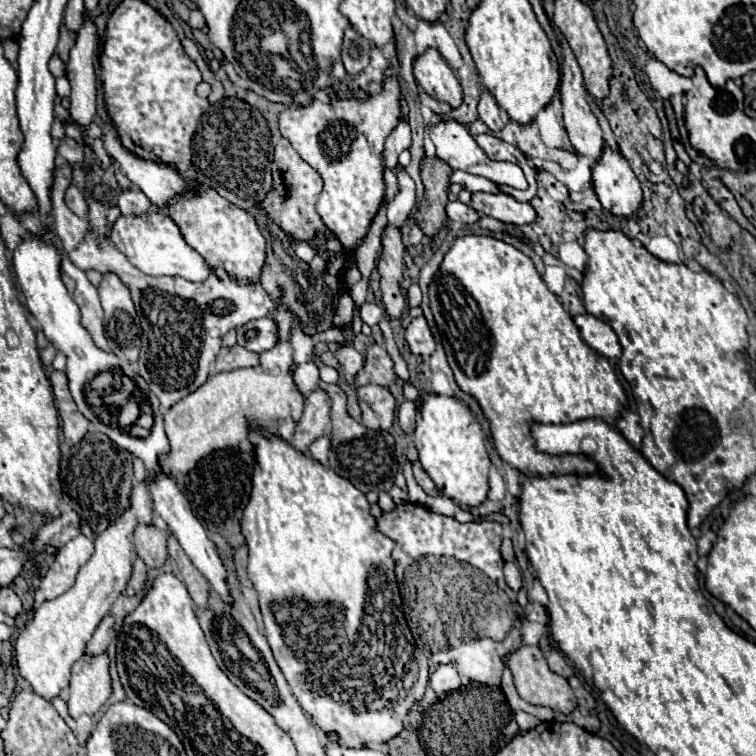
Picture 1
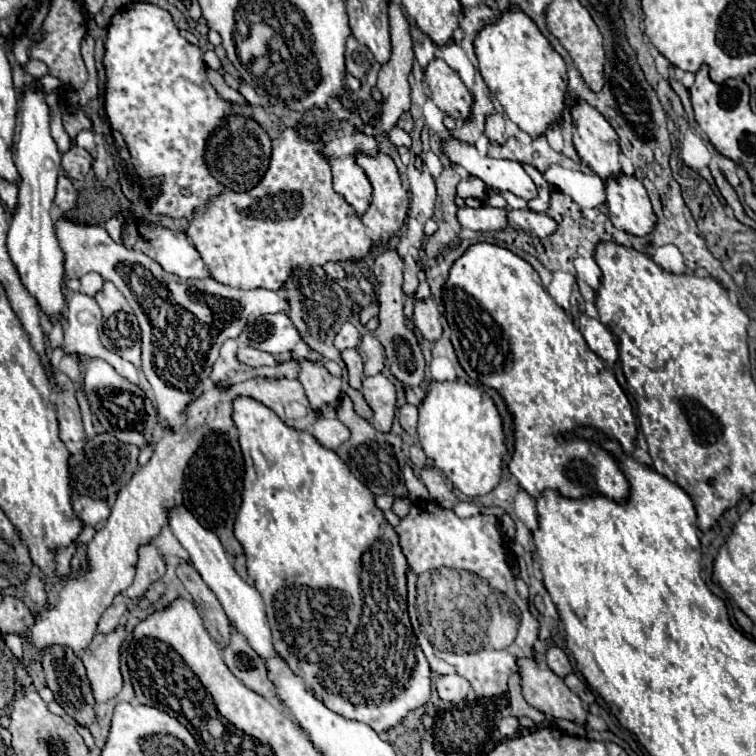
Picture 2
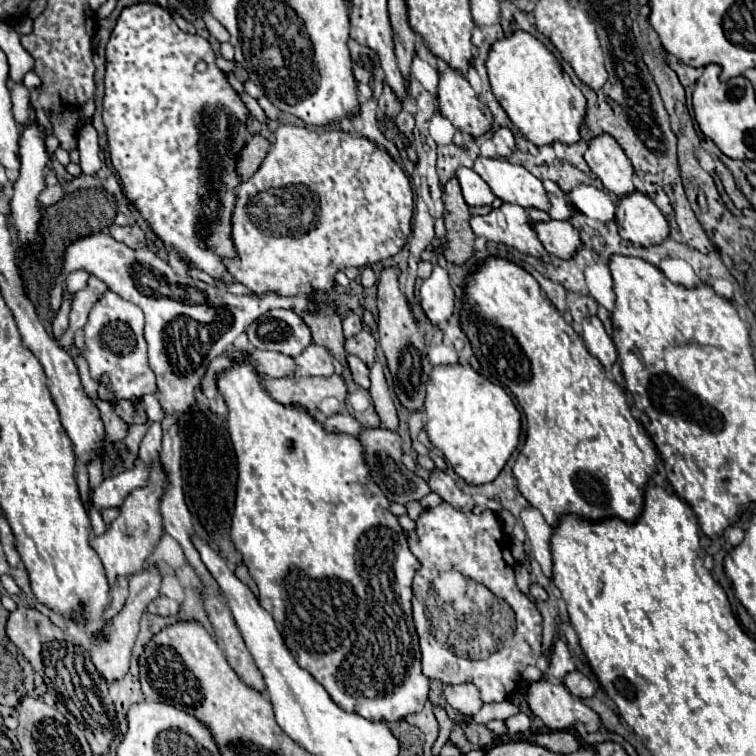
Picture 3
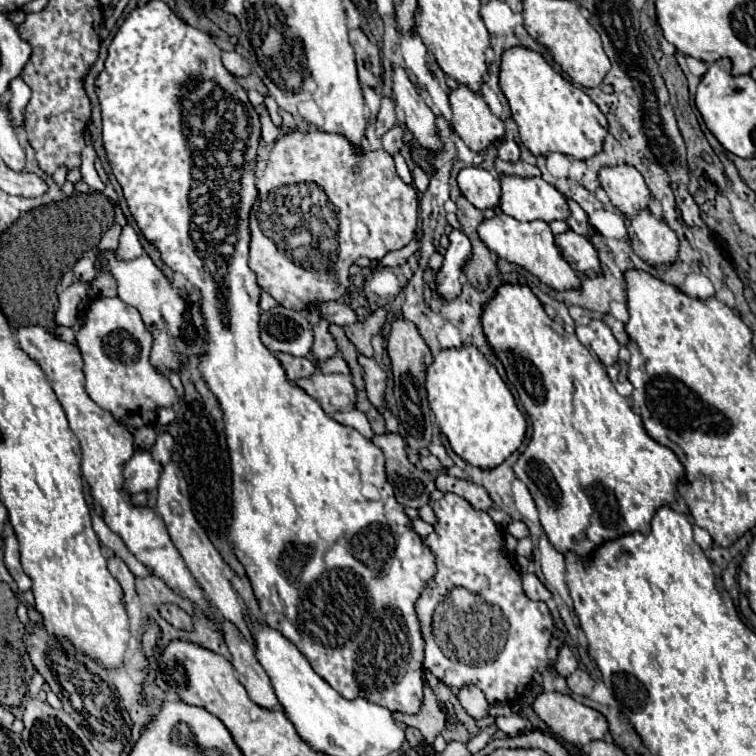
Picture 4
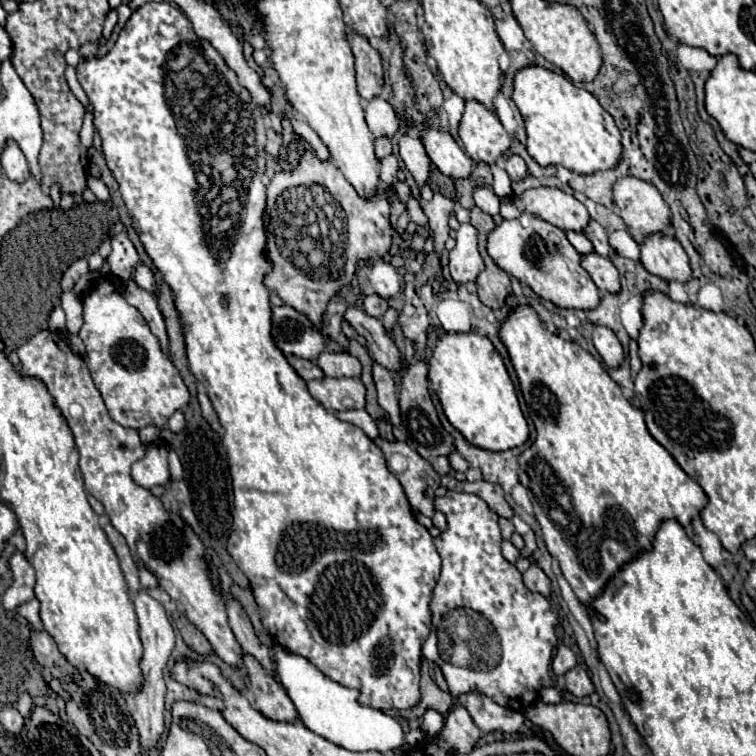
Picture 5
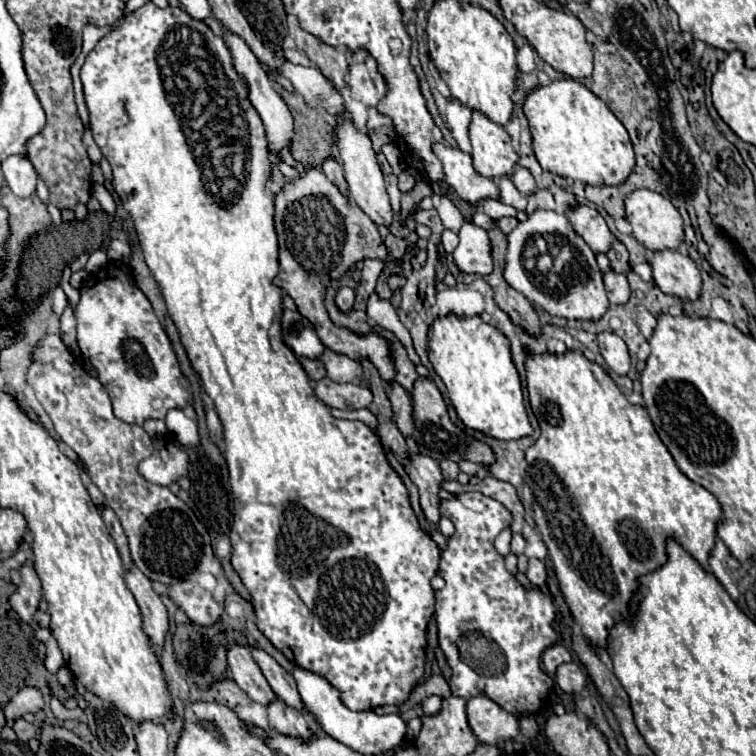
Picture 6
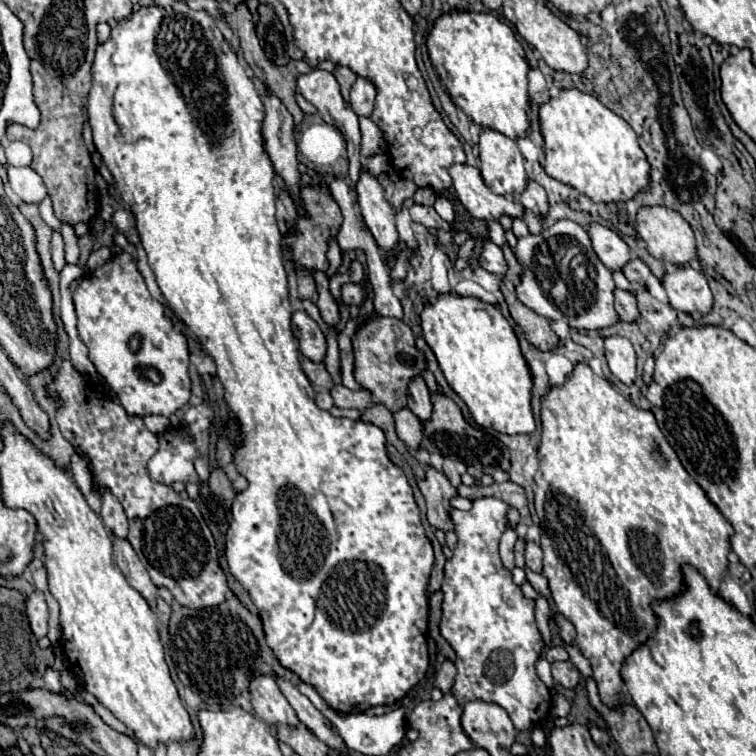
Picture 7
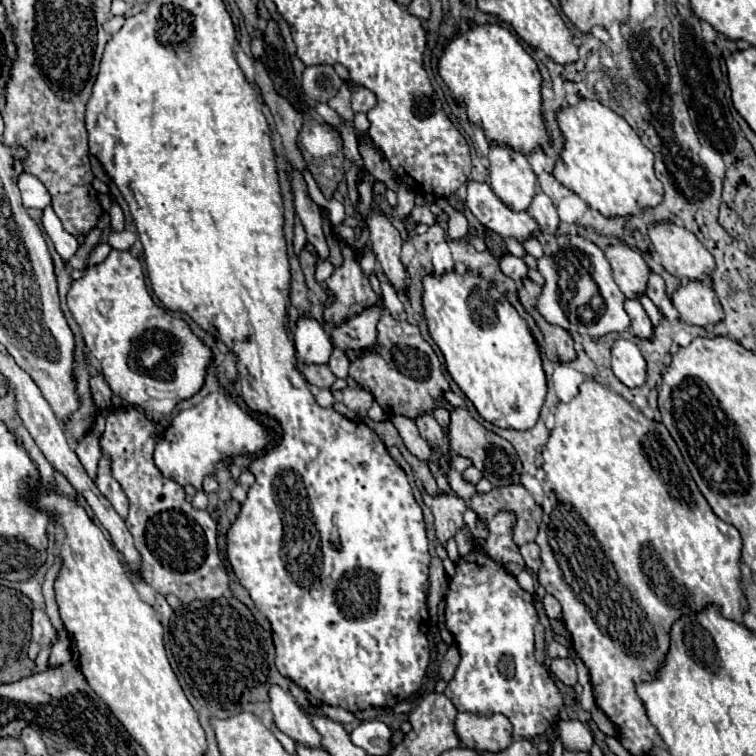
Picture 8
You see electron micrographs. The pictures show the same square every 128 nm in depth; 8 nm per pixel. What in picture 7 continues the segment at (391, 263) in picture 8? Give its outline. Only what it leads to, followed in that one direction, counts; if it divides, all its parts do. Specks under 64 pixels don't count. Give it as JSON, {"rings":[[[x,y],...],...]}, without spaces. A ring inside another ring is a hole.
{"rings":[[[360,168],[360,178],[356,182],[356,200],[364,224],[376,238],[376,244],[394,256],[398,250],[396,214],[390,202],[384,198],[384,188],[380,186],[378,178],[372,176],[366,168]]]}

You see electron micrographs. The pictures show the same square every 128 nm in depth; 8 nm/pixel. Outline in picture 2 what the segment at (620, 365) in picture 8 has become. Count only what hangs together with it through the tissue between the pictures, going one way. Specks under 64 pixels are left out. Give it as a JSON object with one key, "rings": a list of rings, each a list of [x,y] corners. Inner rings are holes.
{"rings":[[[586,314],[578,318],[578,328],[590,350],[598,354],[608,366],[612,366],[618,358],[618,338],[598,318],[590,318]]]}

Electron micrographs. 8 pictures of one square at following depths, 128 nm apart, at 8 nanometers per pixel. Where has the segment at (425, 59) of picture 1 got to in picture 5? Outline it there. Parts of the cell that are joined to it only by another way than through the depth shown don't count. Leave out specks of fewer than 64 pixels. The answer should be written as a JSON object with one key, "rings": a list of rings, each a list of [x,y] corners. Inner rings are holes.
{"rings":[[[466,100],[458,136],[472,160],[488,164],[494,164],[510,148],[510,136],[498,116],[476,100]]]}

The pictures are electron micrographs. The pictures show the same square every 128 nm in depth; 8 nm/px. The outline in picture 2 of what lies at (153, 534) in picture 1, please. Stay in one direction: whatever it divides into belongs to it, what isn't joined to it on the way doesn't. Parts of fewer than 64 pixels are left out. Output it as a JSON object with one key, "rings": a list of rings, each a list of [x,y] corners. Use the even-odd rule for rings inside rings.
{"rings":[[[154,542],[150,544],[142,544],[138,550],[138,564],[136,564],[136,576],[132,586],[126,590],[128,598],[136,604],[138,598],[146,592],[148,584],[160,580],[160,576],[166,572],[166,564],[164,558],[160,556],[158,548]]]}

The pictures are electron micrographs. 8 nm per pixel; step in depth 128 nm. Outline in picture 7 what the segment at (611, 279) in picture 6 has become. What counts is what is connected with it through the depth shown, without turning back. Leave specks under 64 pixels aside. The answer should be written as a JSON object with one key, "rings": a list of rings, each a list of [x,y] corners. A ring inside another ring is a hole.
{"rings":[[[614,288],[614,306],[616,306],[616,312],[618,312],[620,320],[626,320],[626,322],[636,320],[638,308],[636,308],[636,298],[634,298],[632,292]]]}

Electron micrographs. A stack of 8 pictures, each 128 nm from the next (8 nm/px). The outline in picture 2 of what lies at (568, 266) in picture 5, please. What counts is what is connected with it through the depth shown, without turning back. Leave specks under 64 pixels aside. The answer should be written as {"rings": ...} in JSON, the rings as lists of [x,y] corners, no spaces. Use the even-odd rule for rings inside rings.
{"rings":[[[458,208],[458,222],[462,228],[470,230],[500,230],[506,228],[506,210],[504,208]]]}

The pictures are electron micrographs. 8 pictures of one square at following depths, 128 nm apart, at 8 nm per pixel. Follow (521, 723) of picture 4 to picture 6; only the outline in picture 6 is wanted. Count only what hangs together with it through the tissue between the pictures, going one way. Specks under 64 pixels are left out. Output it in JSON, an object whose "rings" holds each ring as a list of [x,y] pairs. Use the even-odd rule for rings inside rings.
{"rings":[[[484,694],[470,698],[466,702],[466,712],[472,732],[484,744],[498,744],[502,740],[514,738],[520,732],[518,718]]]}

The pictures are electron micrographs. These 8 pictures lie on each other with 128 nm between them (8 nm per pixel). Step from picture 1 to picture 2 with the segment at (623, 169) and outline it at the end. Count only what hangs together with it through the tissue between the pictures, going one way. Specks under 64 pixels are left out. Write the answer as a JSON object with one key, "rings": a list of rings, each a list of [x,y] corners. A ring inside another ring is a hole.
{"rings":[[[620,172],[606,178],[604,184],[612,224],[634,236],[648,234],[656,224],[656,216],[642,182],[636,176],[626,176]]]}

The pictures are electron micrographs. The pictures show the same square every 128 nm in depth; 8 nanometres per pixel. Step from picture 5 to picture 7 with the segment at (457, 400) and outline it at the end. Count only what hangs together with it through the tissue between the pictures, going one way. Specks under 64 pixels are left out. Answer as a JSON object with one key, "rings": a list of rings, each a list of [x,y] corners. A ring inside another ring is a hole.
{"rings":[[[440,294],[438,300],[426,306],[420,314],[422,332],[426,344],[432,348],[440,370],[450,388],[466,402],[472,420],[482,428],[494,428],[500,434],[528,434],[534,432],[534,416],[530,408],[530,386],[532,378],[528,366],[520,354],[520,346],[514,330],[492,304],[484,304],[476,298],[460,298],[452,294]]]}

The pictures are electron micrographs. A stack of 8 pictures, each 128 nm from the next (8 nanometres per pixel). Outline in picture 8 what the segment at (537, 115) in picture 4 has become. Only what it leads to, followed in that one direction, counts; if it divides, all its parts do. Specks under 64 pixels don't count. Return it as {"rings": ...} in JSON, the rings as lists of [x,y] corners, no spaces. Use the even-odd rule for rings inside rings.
{"rings":[[[578,98],[576,104],[564,106],[556,112],[558,128],[564,136],[564,148],[554,166],[554,178],[564,184],[568,190],[576,192],[582,200],[586,200],[592,208],[602,212],[604,216],[626,216],[638,214],[642,208],[656,206],[662,200],[662,184],[654,176],[654,156],[652,152],[640,142],[636,132],[630,124],[612,112],[610,108],[602,106],[598,100]]]}

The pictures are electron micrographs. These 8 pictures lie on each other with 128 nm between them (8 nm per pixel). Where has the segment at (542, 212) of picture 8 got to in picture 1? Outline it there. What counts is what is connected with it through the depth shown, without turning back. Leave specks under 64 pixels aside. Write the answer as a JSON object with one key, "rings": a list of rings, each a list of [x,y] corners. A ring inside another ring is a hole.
{"rings":[[[480,92],[480,102],[478,102],[478,114],[480,114],[480,120],[492,130],[492,132],[498,132],[504,122],[500,118],[500,110],[498,110],[498,102],[494,100],[494,96],[490,92]]]}

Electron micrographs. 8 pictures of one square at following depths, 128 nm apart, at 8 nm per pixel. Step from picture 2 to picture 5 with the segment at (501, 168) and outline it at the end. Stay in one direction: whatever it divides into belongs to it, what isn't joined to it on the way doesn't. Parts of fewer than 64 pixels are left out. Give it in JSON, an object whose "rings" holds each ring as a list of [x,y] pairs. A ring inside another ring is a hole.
{"rings":[[[548,186],[526,190],[520,196],[520,208],[562,230],[580,232],[590,220],[590,214],[582,202],[558,188]]]}

